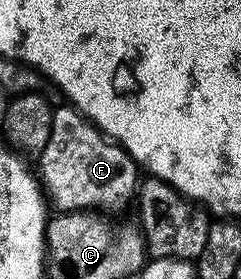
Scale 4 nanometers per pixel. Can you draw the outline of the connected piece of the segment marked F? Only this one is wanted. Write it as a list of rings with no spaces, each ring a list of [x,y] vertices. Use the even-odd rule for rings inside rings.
[[[68,103],[58,104],[53,110],[51,119],[51,139],[47,139],[47,147],[43,147],[39,158],[39,184],[52,208],[57,211],[87,209],[90,211],[113,211],[121,209],[134,200],[139,184],[139,166],[131,159],[131,155],[116,141],[105,136],[89,118]]]

